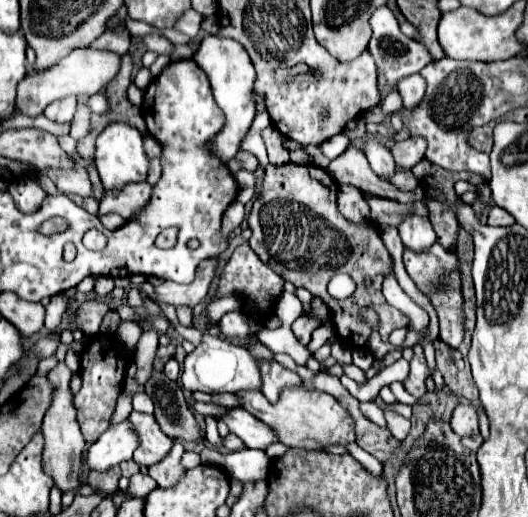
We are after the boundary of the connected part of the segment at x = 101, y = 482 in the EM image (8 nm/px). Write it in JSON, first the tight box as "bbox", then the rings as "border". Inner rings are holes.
{"bbox":[87,465,121,495],"border":[[[115,465],[115,469],[107,469],[107,473],[91,471],[89,479],[87,479],[87,485],[91,485],[95,491],[105,491],[107,495],[113,495],[119,489],[117,487],[119,477],[121,477],[121,469],[119,469],[119,465]]]}

